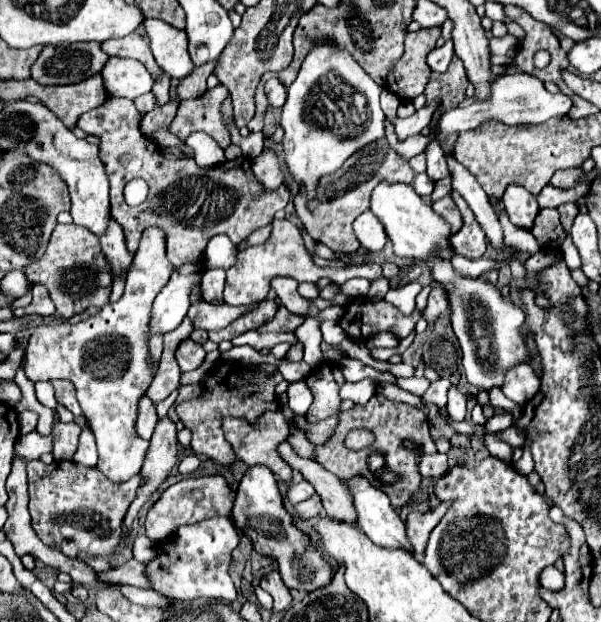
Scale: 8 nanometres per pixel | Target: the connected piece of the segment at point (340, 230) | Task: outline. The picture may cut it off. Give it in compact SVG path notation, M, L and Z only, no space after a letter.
M387 140L373 142L373 146L365 146L365 150L353 154L353 158L349 158L345 166L337 170L337 174L321 178L317 186L317 198L313 202L309 202L307 198L301 198L301 192L297 194L295 212L301 224L305 226L307 234L315 242L327 244L335 254L357 252L359 242L353 236L351 224L359 214L363 214L369 208L369 194L373 186L381 182L381 178L387 178L387 182L405 182L405 184L411 184L411 180L415 178L415 172L411 170L411 166L387 144Z

